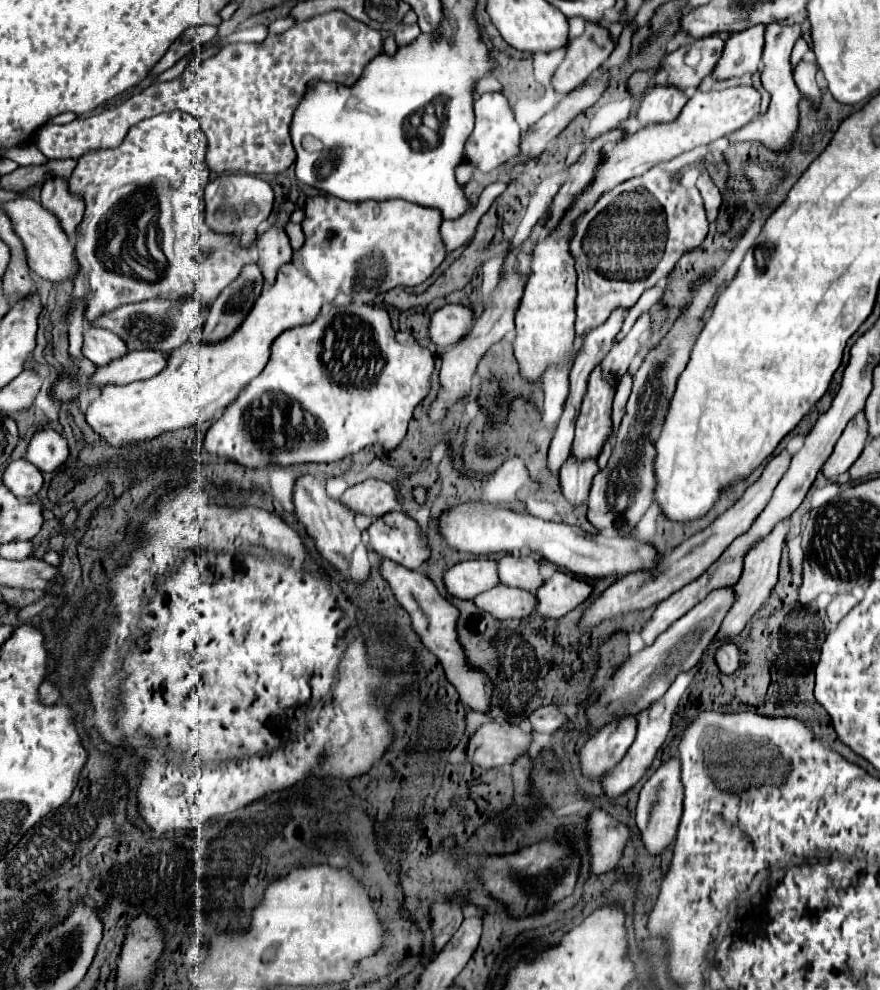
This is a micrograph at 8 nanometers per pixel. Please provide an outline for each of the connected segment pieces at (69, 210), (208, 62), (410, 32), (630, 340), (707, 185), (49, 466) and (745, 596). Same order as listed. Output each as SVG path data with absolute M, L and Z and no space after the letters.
M63 178L45 180L45 184L41 188L41 204L59 218L61 226L65 228L65 234L69 234L69 238L73 240L75 228L83 218L85 202L81 196L77 196L69 190L67 180L63 180Z
M335 10L321 16L313 16L307 22L297 22L283 34L273 34L261 44L227 44L213 58L191 61L183 74L169 82L159 82L143 90L141 94L131 96L117 108L109 108L101 114L89 118L77 118L63 126L43 126L37 132L37 146L47 158L81 158L87 150L93 148L115 148L125 138L127 130L137 122L171 110L181 110L195 116L209 140L207 166L213 172L247 172L247 174L277 174L287 170L295 162L295 150L289 136L289 124L297 102L301 100L307 84L311 80L325 80L351 86L359 80L365 64L369 64L383 46L381 32L357 22L349 14Z
M401 24L401 26L397 28L397 34L395 34L397 46L411 44L419 34L421 34L421 30L419 30L419 26L417 26L417 24L413 24L413 26L405 26L405 24Z
M649 312L641 314L637 318L637 322L633 324L631 332L621 342L617 342L611 348L611 352L605 356L605 360L601 362L601 372L605 374L605 378L609 378L609 382L613 382L613 386L619 384L625 370L629 370L629 366L633 364L633 358L639 354L639 350L641 350L639 338L643 332L649 330L649 324L651 324Z
M701 166L701 174L699 174L699 180L697 180L697 188L703 196L703 202L705 202L705 208L707 208L707 218L713 222L719 214L719 206L721 206L721 194L719 194L719 188L715 186L715 182L711 180L709 172L703 170Z
M45 428L33 434L25 458L41 472L55 472L59 466L65 464L67 456L69 456L67 440L59 432Z
M789 520L781 522L767 538L763 538L761 542L757 542L757 546L753 550L749 550L749 554L745 556L745 568L743 568L743 574L739 578L739 582L735 584L735 602L731 606L731 610L727 612L723 624L721 624L721 630L717 636L735 636L739 634L747 620L761 608L761 604L765 602L765 598L769 598L771 590L775 588L777 584L777 572L779 572L779 560L781 560L781 548L783 548L783 542L785 542L785 536L787 536L787 528L789 528Z

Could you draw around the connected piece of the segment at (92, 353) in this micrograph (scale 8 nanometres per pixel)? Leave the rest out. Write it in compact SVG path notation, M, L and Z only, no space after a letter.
M87 328L83 332L83 356L87 356L93 364L105 366L115 358L121 358L121 354L127 352L125 342L103 328Z

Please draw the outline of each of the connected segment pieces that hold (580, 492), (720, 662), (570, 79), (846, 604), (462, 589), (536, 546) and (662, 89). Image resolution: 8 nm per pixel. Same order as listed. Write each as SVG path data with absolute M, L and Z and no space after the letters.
M569 454L569 458L565 460L565 466L561 466L561 470L559 470L563 496L573 506L583 504L587 500L591 480L597 472L599 472L599 466L597 466L595 458L593 460L589 458L589 462L573 462L573 454Z
M733 642L723 644L715 652L715 662L717 662L717 666L723 674L733 674L739 668L739 650L737 650L737 646Z
M587 22L585 32L571 40L565 60L553 74L553 88L557 92L571 92L585 82L613 52L615 42L611 32L599 24Z
M841 594L841 596L835 596L829 606L827 606L827 616L833 624L837 624L841 618L845 618L851 608L857 604L857 600L851 596L851 594Z
M487 558L467 560L449 568L443 580L445 580L449 594L463 598L463 600L473 600L477 594L499 584L497 562L487 560Z
M465 504L459 508L453 508L451 512L443 514L439 520L441 532L445 542L451 548L457 548L461 552L471 554L493 554L493 552L513 552L521 550L523 544L527 544L531 550L541 550L543 558L577 574L587 578L599 578L619 572L635 572L635 570L649 570L655 566L655 548L645 546L639 540L633 538L621 538L615 532L585 532L577 526L567 524L555 524L541 520L537 516L531 516L527 512L519 514L513 510L495 508L491 504Z
M653 86L639 106L637 120L641 126L649 126L651 122L673 122L677 114L681 114L687 96L673 86Z

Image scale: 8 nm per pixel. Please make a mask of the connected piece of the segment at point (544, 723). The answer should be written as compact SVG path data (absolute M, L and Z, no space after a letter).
M555 706L537 708L537 712L533 712L529 716L533 732L543 732L543 734L553 734L555 730L559 730L565 724L565 720L567 720L565 714L561 714Z

